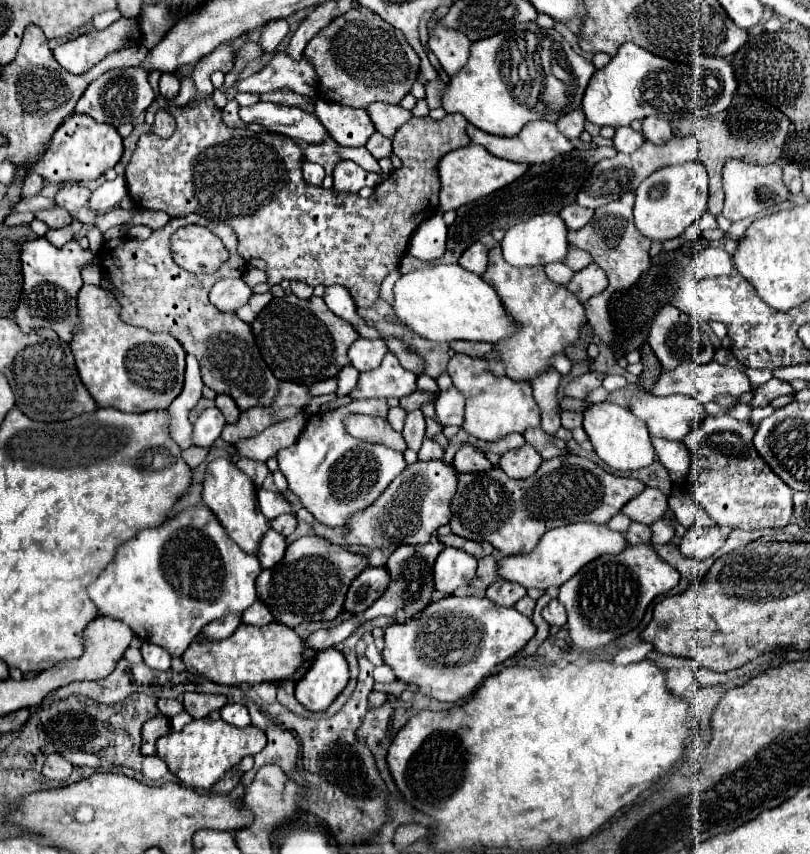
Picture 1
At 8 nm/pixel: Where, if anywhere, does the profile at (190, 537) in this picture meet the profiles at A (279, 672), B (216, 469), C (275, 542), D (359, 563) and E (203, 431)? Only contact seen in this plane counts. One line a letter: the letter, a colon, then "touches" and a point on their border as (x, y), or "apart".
A: touches (188, 645)
B: touches (226, 531)
C: touches (259, 561)
D: touches (255, 584)
E: apart

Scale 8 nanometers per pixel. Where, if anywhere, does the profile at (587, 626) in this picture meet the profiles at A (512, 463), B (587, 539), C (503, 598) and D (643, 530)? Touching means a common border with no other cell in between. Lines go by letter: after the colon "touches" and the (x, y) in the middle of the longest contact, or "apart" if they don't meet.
A: apart
B: touches (591, 561)
C: apart
D: touches (639, 543)

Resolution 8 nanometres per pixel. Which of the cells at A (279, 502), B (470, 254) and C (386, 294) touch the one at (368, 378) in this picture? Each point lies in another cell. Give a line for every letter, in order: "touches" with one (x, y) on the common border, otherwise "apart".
A: apart
B: apart
C: apart

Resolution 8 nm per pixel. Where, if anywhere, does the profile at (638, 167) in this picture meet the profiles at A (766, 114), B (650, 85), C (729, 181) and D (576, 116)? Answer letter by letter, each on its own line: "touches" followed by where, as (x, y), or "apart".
A: touches (696, 139)
B: apart
C: apart
D: apart

